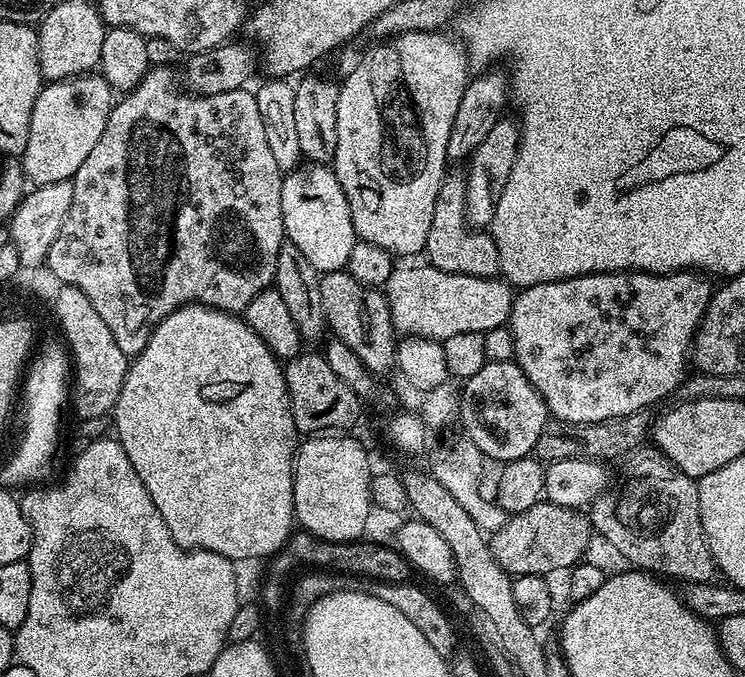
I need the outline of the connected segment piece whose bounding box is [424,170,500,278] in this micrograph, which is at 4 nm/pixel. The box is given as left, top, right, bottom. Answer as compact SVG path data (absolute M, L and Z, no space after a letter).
M449 171L438 190L438 202L434 202L434 218L430 218L430 234L426 234L424 247L427 263L450 274L466 274L474 278L500 276L498 246L487 231L477 230L466 218L466 176L463 171Z

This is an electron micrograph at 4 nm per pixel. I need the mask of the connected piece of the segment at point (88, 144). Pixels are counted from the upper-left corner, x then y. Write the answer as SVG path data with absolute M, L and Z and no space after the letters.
M99 74L45 83L30 114L30 134L22 153L25 177L33 185L71 180L90 150L94 150L98 138L102 138L113 103L112 88Z

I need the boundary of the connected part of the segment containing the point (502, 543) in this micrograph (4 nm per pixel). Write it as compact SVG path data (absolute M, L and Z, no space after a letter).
M543 500L526 511L513 513L502 528L491 533L489 544L495 560L512 578L547 577L548 572L574 568L583 559L593 532L591 519L583 511Z

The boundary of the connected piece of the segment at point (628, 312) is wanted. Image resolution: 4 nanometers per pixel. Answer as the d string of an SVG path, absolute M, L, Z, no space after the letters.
M696 270L682 272L595 272L585 276L542 282L538 286L521 288L515 293L512 313L506 325L514 334L516 365L523 370L526 378L530 378L534 390L538 390L538 394L542 394L548 407L549 417L552 420L561 420L571 424L606 422L610 418L622 418L635 412L651 409L651 404L666 399L671 392L673 395L689 375L688 364L690 368L690 353L696 339L696 332L700 328L708 304L712 301L714 284L711 282L713 283L707 275Z

